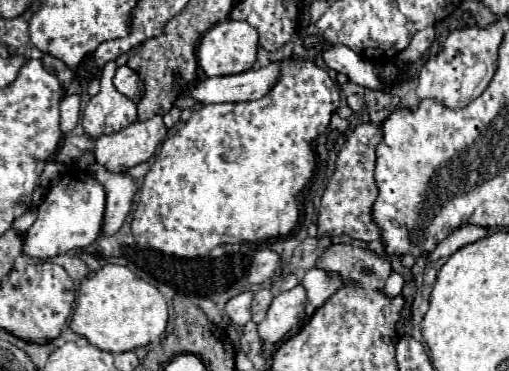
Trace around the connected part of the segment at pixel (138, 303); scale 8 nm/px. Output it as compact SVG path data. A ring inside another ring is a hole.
M107 264L91 278L81 282L77 308L71 320L71 330L83 338L87 338L93 346L119 354L127 350L135 350L139 346L147 346L149 342L160 339L167 326L167 302L161 292L135 276L129 268Z

